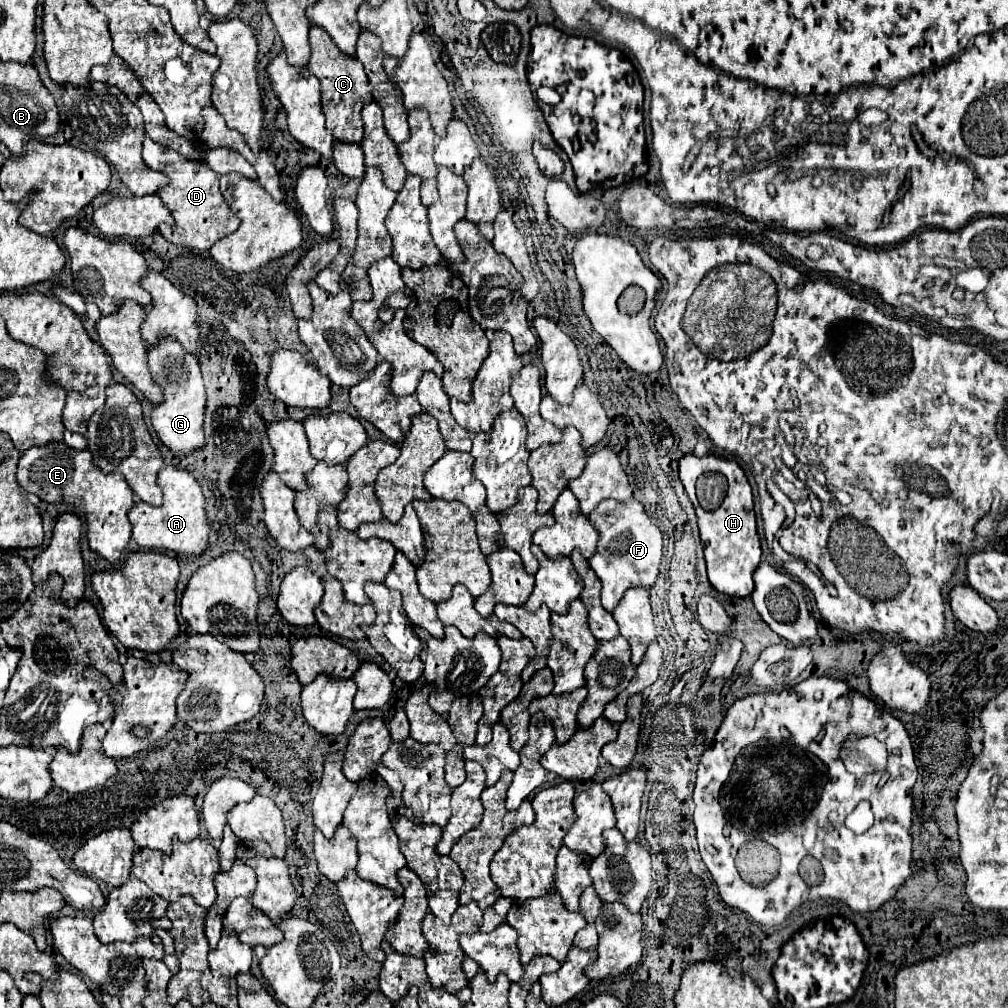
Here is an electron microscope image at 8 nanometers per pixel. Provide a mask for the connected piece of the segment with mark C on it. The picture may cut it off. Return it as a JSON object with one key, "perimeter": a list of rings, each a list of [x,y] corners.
{"perimeter":[[[320,25],[310,27],[310,47],[312,47],[312,53],[306,67],[310,73],[318,77],[322,85],[322,111],[326,117],[326,129],[330,129],[334,139],[338,141],[360,143],[362,131],[364,131],[360,121],[360,111],[366,103],[372,101],[372,91],[370,91],[362,63],[356,57],[344,55]]]}

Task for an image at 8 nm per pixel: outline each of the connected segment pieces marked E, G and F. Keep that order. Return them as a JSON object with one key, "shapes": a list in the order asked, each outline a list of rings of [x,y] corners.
{"shapes":[[[[50,441],[50,445],[30,447],[20,457],[16,479],[22,489],[38,495],[42,501],[76,509],[86,521],[90,549],[112,563],[120,559],[132,535],[128,511],[134,505],[134,493],[120,473],[98,471],[98,467],[92,463],[92,455],[86,449],[78,451],[62,441]]],[[[164,337],[158,345],[148,347],[148,369],[152,373],[152,379],[162,387],[164,401],[152,407],[150,421],[154,431],[158,433],[158,439],[170,447],[172,451],[180,451],[188,455],[190,451],[204,445],[204,431],[202,431],[202,417],[204,417],[204,405],[206,405],[206,391],[204,381],[200,375],[200,365],[196,355],[186,353],[174,337]]],[[[634,497],[630,501],[600,501],[600,505],[590,513],[588,519],[600,535],[598,549],[594,557],[588,559],[588,563],[602,581],[602,605],[604,609],[612,611],[626,589],[636,585],[654,585],[662,557],[662,533],[646,515],[644,505]]]]}

